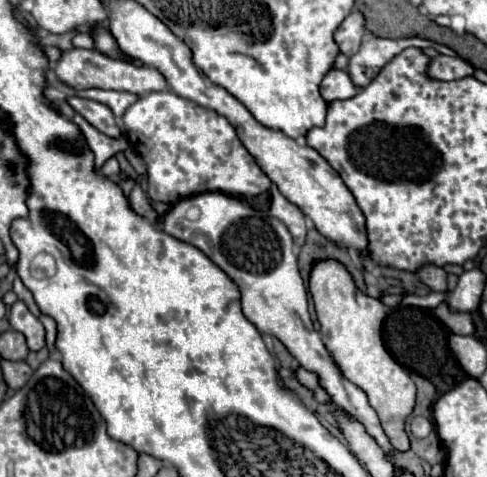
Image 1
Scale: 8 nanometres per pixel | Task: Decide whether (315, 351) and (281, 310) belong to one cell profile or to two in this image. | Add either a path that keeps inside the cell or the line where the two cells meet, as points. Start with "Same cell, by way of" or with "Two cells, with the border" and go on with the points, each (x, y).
Same cell, by way of (298, 349), (289, 333)

